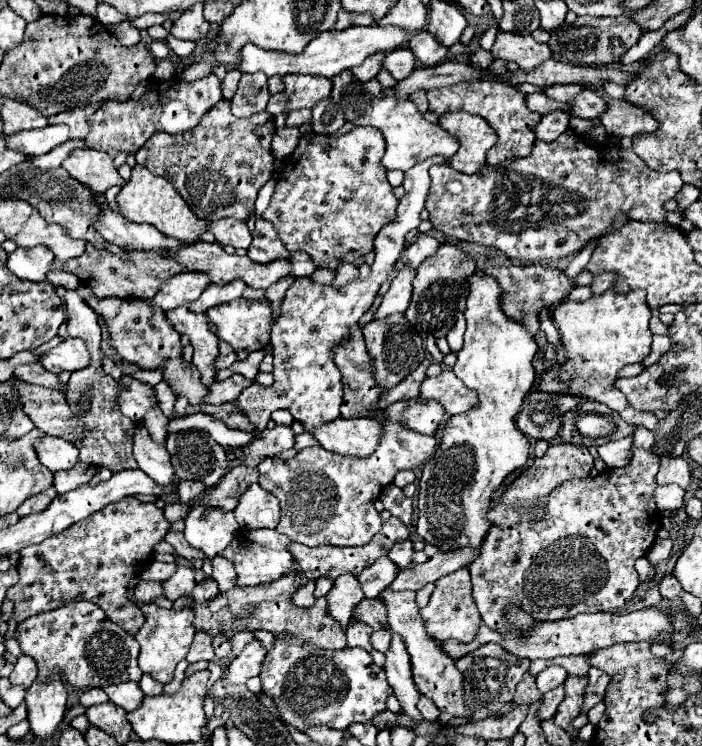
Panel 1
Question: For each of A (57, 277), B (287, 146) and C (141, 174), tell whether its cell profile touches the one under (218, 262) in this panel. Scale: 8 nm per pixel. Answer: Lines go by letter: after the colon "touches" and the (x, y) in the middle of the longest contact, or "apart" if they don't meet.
A: touches (68, 272)
B: apart
C: touches (199, 241)

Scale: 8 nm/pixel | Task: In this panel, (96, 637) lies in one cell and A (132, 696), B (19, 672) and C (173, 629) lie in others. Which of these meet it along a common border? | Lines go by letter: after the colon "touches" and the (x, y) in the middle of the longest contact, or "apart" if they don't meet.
A: touches (120, 682)
B: touches (34, 661)
C: touches (138, 655)

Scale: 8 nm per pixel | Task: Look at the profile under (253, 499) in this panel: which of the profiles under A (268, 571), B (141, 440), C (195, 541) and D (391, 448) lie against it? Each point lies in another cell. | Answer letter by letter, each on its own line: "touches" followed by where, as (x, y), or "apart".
A: touches (259, 528)
B: apart
C: touches (236, 520)
D: touches (276, 497)

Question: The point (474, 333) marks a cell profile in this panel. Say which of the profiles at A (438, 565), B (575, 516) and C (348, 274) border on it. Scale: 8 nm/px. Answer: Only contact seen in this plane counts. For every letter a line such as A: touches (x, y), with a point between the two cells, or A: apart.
A: touches (460, 547)
B: touches (490, 528)
C: apart

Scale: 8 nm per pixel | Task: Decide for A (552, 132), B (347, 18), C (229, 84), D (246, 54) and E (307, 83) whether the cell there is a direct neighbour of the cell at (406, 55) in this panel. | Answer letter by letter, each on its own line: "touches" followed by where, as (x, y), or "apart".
A: apart
B: apart
C: apart
D: touches (394, 50)
E: apart

